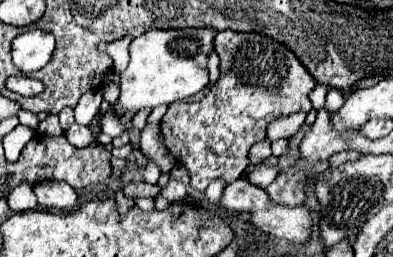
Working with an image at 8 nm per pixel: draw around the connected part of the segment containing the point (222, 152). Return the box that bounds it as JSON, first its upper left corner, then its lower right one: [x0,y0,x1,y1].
[161,32,315,192]

